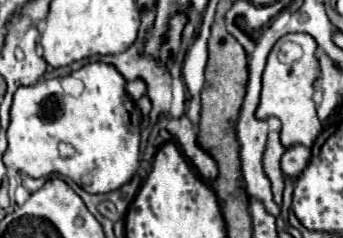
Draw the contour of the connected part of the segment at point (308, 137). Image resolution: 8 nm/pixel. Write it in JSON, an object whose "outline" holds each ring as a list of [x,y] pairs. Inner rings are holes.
{"outline":[[[286,34],[284,38],[278,40],[278,44],[274,44],[274,48],[268,56],[268,64],[264,68],[264,74],[262,74],[262,96],[260,96],[256,116],[262,120],[268,116],[276,116],[282,120],[280,142],[284,148],[294,146],[294,144],[312,146],[312,142],[320,134],[322,126],[320,126],[320,120],[316,116],[316,106],[312,102],[312,90],[314,90],[312,84],[316,78],[318,78],[318,60],[316,60],[316,42],[312,36],[308,36],[308,34]],[[286,40],[294,42],[302,48],[302,56],[298,60],[294,60],[292,64],[282,64],[278,60],[280,44]]]}

